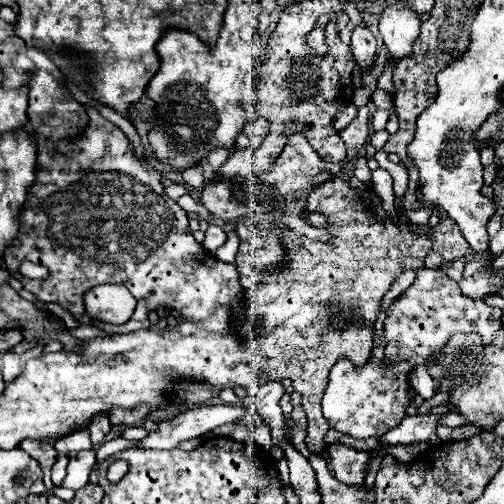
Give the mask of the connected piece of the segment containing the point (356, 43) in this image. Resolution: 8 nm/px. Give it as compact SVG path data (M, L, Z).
M357 28L351 38L351 52L355 58L355 64L363 70L371 68L377 54L377 40L367 28Z

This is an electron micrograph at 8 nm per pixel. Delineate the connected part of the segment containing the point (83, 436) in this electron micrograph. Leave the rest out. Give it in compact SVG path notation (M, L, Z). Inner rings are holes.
M85 430L85 432L71 432L69 436L65 436L65 440L55 440L53 446L61 454L71 454L71 452L91 450L93 448L91 440L89 440L89 430Z

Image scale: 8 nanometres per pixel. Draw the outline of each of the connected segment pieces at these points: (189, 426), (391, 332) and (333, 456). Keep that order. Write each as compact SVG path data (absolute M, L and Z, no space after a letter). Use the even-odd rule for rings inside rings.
M229 404L185 410L177 414L175 418L159 422L159 430L149 432L149 436L139 442L139 448L159 448L159 450L177 448L179 442L199 438L217 426L237 422L245 418L245 414L247 414L247 408L229 406Z
M421 268L415 272L413 284L393 300L385 310L383 332L371 350L371 356L363 366L355 366L347 358L339 358L329 370L329 382L323 396L323 416L327 424L341 434L353 438L381 436L385 430L395 428L405 416L413 396L409 396L409 374L415 366L429 366L437 362L447 340L457 334L479 334L489 340L501 328L501 310L485 304L485 300L473 300L459 290L459 284L451 280L441 268Z
M331 444L327 448L329 464L337 480L345 484L365 484L365 466L369 460L369 454L363 450L349 448L345 444Z

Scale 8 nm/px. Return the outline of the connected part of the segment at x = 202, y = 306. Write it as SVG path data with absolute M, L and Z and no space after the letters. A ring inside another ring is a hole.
M87 108L87 112L89 112L89 126L87 126L77 138L67 138L67 140L57 140L57 142L53 142L53 140L33 134L33 142L35 142L35 146L37 146L35 184L29 188L27 200L25 200L21 212L19 212L19 222L21 222L21 224L19 224L19 234L17 234L17 238L15 238L11 244L7 244L7 270L23 284L25 290L29 290L31 294L35 294L41 302L55 302L55 304L61 304L65 310L69 310L69 312L73 314L73 318L75 318L79 324L93 324L93 326L97 326L99 322L93 322L93 320L87 318L85 308L83 308L83 294L85 294L89 288L97 286L97 284L109 284L109 282L113 282L113 284L123 284L123 286L127 286L129 292L131 292L131 294L135 296L135 300L137 300L135 312L133 312L131 320L127 320L123 326L101 323L102 327L99 328L99 330L103 330L103 332L107 332L107 334L127 334L127 332L135 332L135 330L141 330L141 328L149 328L147 314L149 314L151 310L155 310L155 308L161 308L161 306L171 306L171 308L177 310L181 316L195 318L195 320L203 320L203 318L207 318L207 316L213 312L213 308L217 308L217 306L221 306L221 304L229 304L231 310L233 310L233 318L235 318L235 330L241 332L243 336L253 336L253 328L251 328L249 324L245 324L249 306L245 304L245 300L241 300L241 296L243 296L243 286L241 286L241 282L239 282L239 276L237 276L235 266L233 266L233 264L227 264L227 262L221 262L221 260L215 260L215 258L193 238L193 234L191 234L191 230L189 230L187 212L185 212L175 200L171 200L169 196L165 196L165 188L161 186L161 174L155 172L151 166L145 166L143 162L139 162L139 160L133 156L127 136L125 136L115 124L107 122L97 110ZM21 260L29 260L29 262L35 262L35 264L45 266L45 268L49 270L49 276L43 278L43 280L35 280L35 282L23 278L23 276L17 272Z

